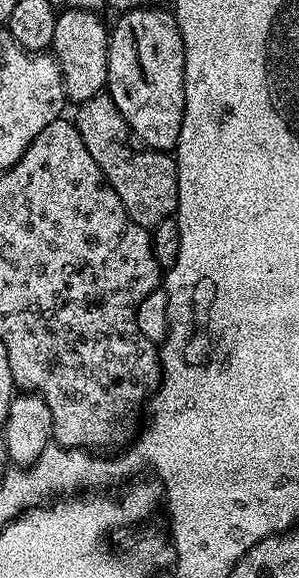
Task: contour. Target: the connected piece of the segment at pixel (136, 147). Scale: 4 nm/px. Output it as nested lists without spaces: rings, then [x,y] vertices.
[[[107,94],[90,98],[75,111],[74,123],[78,134],[82,134],[82,142],[86,150],[90,150],[90,158],[98,162],[98,170],[102,170],[114,194],[122,198],[126,214],[138,222],[138,226],[149,230],[156,228],[158,222],[169,219],[178,206],[175,159],[169,153],[143,144]]]

